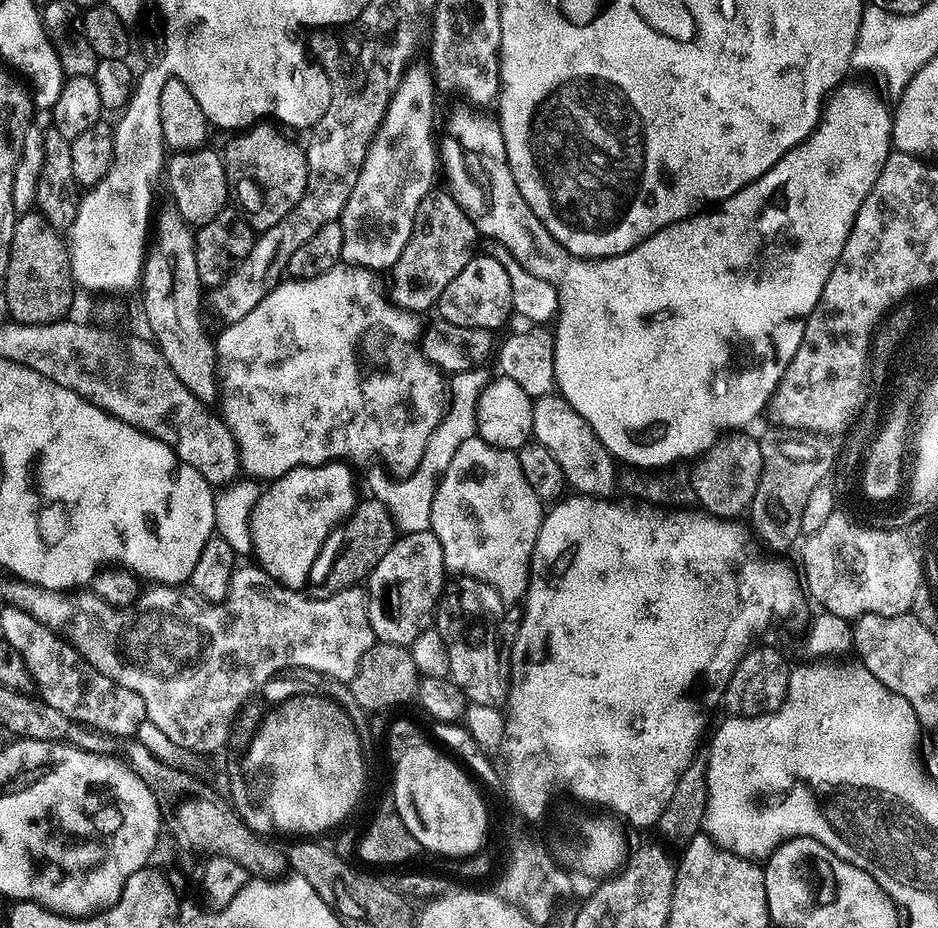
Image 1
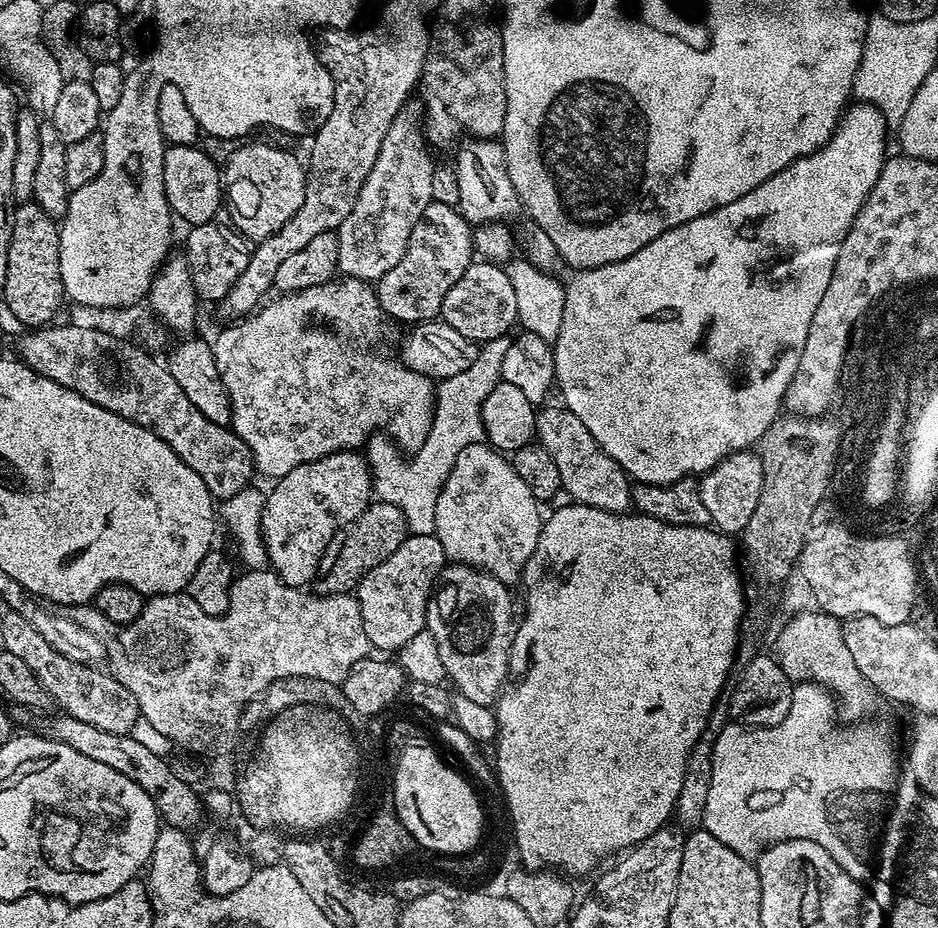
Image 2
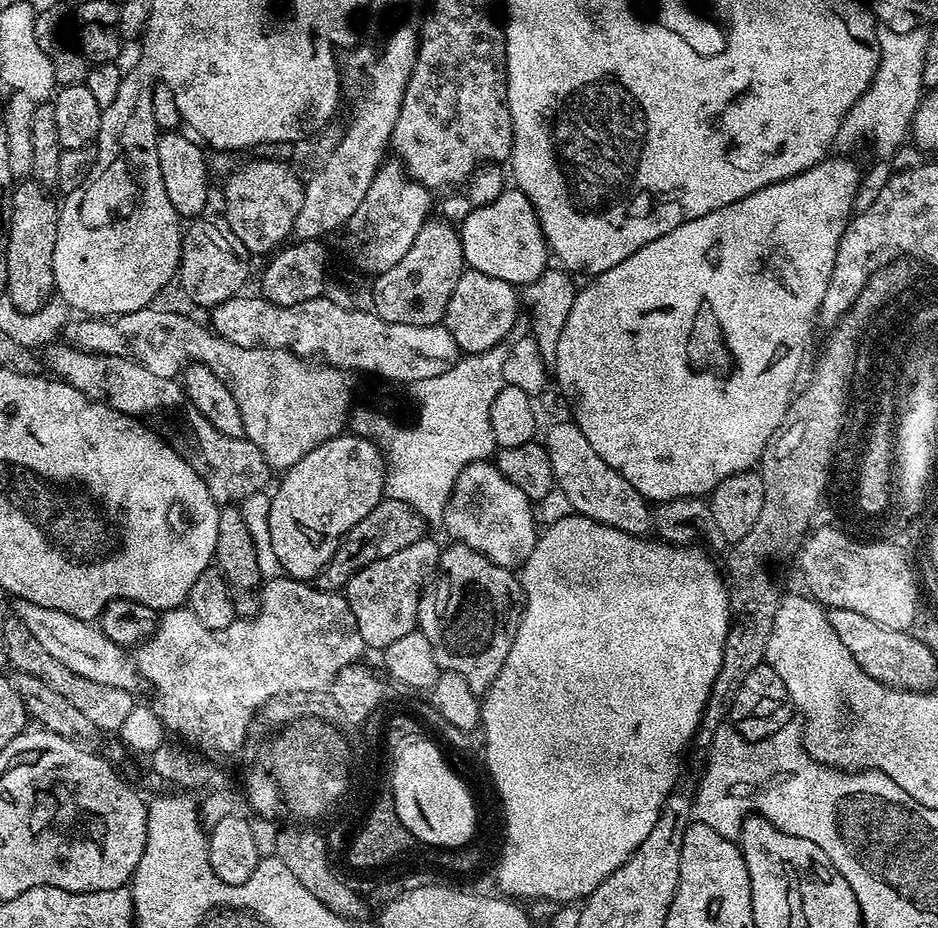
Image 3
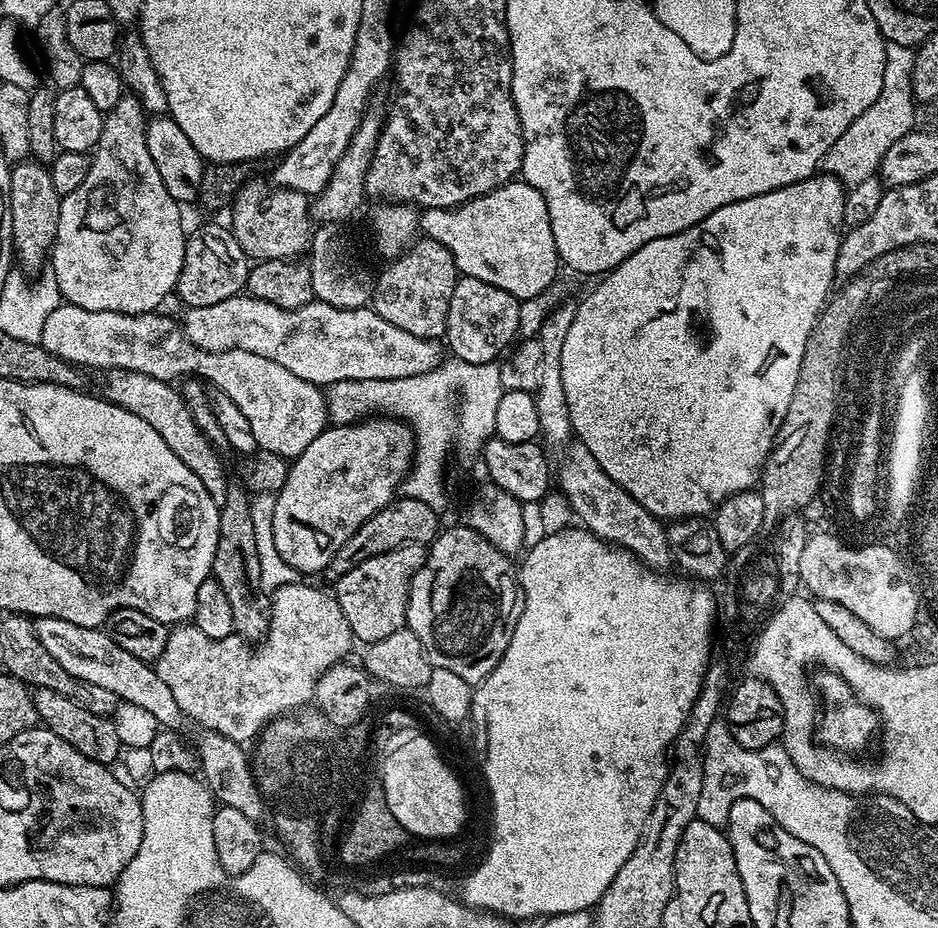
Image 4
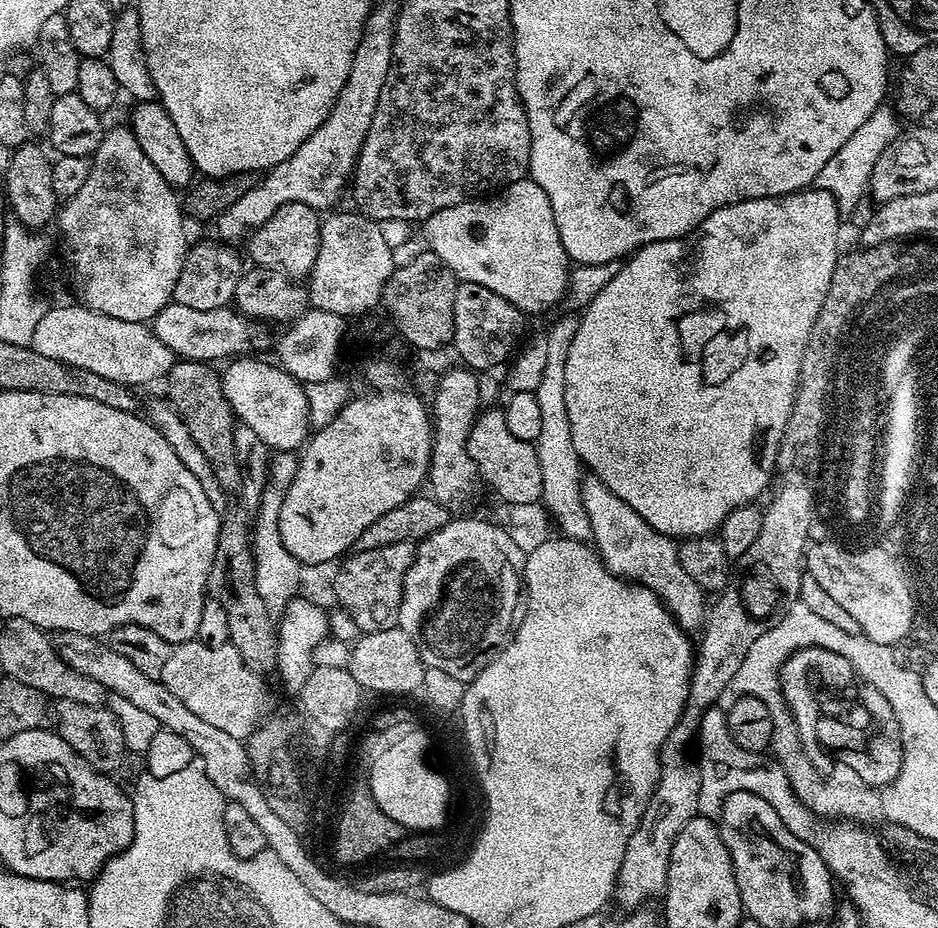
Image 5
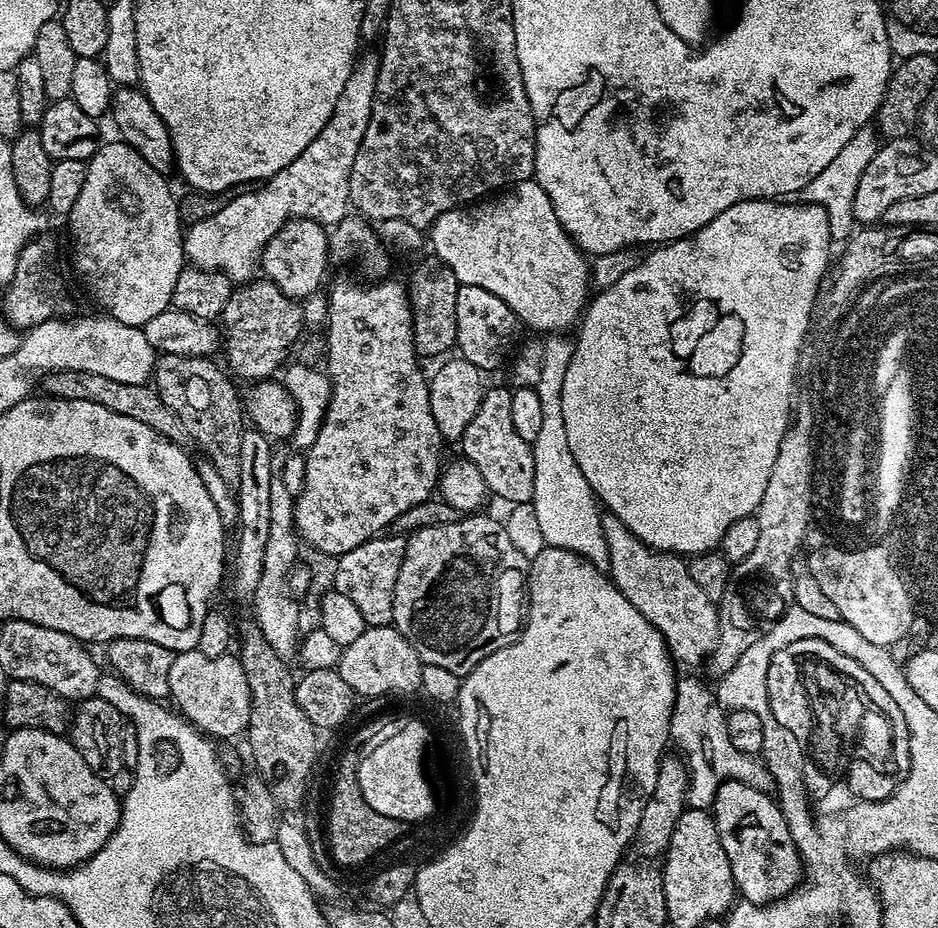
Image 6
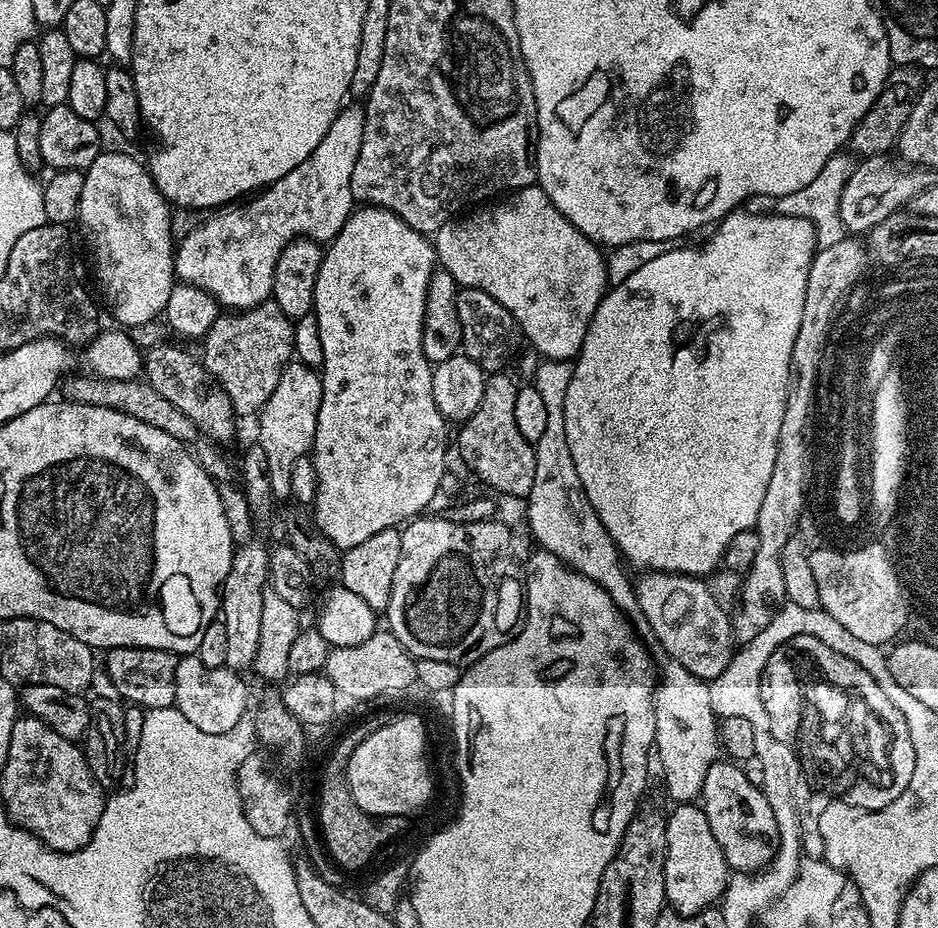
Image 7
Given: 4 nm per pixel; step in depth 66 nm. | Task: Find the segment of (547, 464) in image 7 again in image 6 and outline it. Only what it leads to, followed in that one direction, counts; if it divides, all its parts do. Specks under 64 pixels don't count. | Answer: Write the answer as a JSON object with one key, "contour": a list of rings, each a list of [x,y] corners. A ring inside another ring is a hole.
{"contour":[[[552,334],[544,340],[545,354],[542,374],[535,386],[542,406],[542,427],[534,438],[534,494],[530,511],[536,515],[536,528],[543,543],[550,548],[570,550],[597,566],[607,565],[606,538],[602,534],[602,508],[592,493],[586,474],[570,454],[570,441],[566,439],[566,421],[562,419],[562,381],[570,366],[573,341],[564,334]]]}

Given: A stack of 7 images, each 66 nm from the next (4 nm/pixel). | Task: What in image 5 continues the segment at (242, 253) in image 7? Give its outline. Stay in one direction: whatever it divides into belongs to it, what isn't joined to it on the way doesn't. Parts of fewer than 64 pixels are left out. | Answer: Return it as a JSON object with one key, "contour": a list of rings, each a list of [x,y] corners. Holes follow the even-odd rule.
{"contour":[[[380,6],[373,7],[354,50],[354,62],[350,62],[346,86],[342,86],[330,114],[326,114],[322,126],[318,126],[314,134],[310,134],[310,138],[306,138],[306,142],[302,142],[302,146],[298,146],[298,150],[286,158],[286,162],[269,168],[254,190],[250,190],[250,194],[242,194],[242,198],[238,198],[230,210],[216,217],[215,235],[221,241],[243,241],[246,234],[261,228],[283,204],[305,204],[317,210],[332,210],[339,205],[336,203],[343,192],[345,195],[346,185],[360,157],[362,142],[370,130],[370,122],[374,122],[374,110],[378,110],[382,82],[386,82],[386,74],[390,74],[395,33],[396,12]]]}

